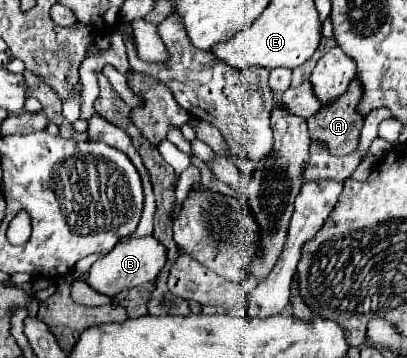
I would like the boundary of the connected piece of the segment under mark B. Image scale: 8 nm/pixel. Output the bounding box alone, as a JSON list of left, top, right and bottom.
[88,237,166,295]

